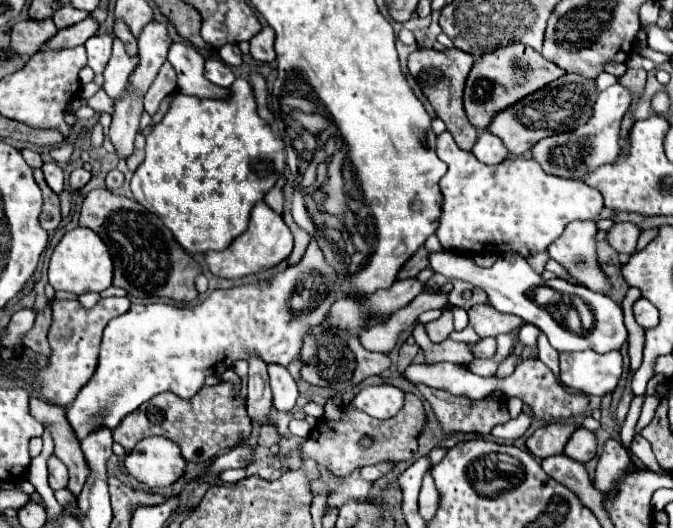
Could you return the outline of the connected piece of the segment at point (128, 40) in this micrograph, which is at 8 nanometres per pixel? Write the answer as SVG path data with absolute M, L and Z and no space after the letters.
M120 25L120 27L116 27L114 29L114 35L126 45L126 51L128 51L128 55L136 55L138 53L138 45L136 45L136 37L130 33L130 29L128 27L124 27L124 25Z

